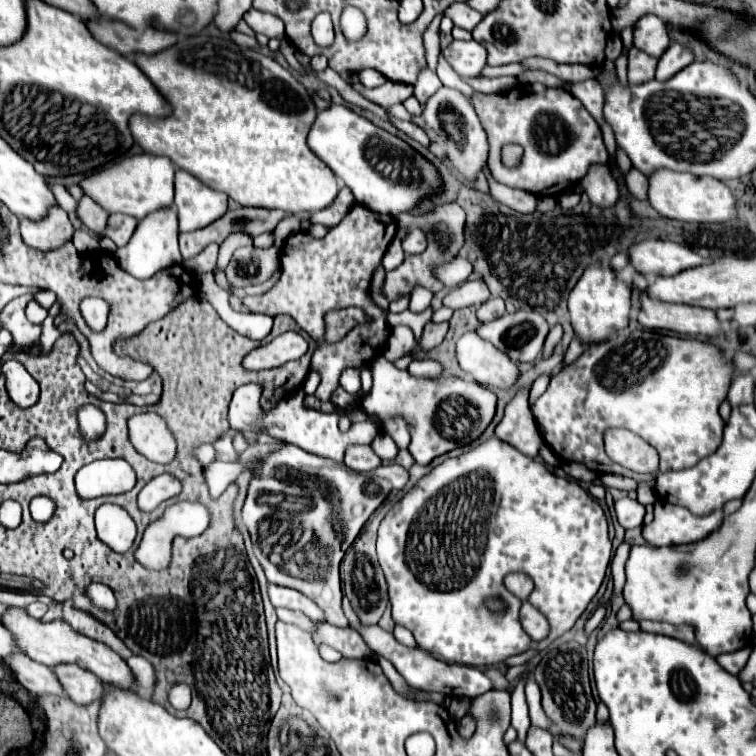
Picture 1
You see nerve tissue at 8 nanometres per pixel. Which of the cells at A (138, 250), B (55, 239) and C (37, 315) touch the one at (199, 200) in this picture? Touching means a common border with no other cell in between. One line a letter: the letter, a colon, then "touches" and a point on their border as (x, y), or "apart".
A: touches (177, 218)
B: apart
C: apart

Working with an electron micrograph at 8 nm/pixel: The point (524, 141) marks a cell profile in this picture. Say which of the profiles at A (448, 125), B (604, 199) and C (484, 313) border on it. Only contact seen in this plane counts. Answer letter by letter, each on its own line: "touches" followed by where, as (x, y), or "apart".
A: touches (482, 127)
B: touches (588, 168)
C: apart

